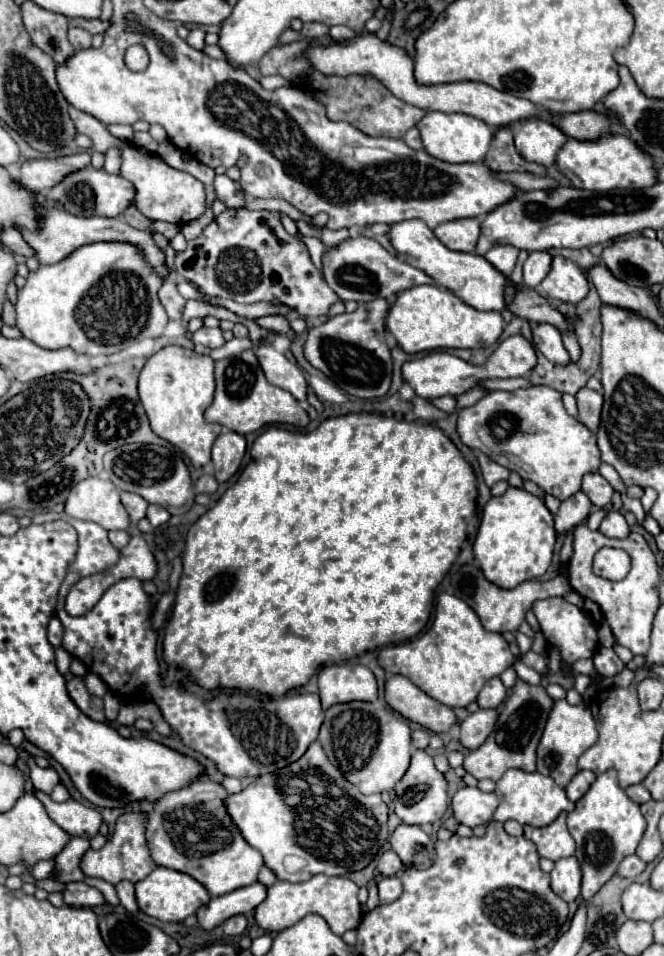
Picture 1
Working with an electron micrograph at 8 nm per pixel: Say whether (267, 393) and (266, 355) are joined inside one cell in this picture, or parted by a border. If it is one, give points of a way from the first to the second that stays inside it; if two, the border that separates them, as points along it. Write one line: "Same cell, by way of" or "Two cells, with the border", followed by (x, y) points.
Two cells, with the border (254, 349), (260, 367), (265, 373), (265, 378), (273, 386), (278, 386), (290, 392), (303, 404)

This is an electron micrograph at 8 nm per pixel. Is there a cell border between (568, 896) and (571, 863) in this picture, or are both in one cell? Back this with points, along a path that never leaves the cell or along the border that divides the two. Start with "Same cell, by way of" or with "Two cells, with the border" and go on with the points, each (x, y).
Same cell, by way of (569, 894), (564, 877)

